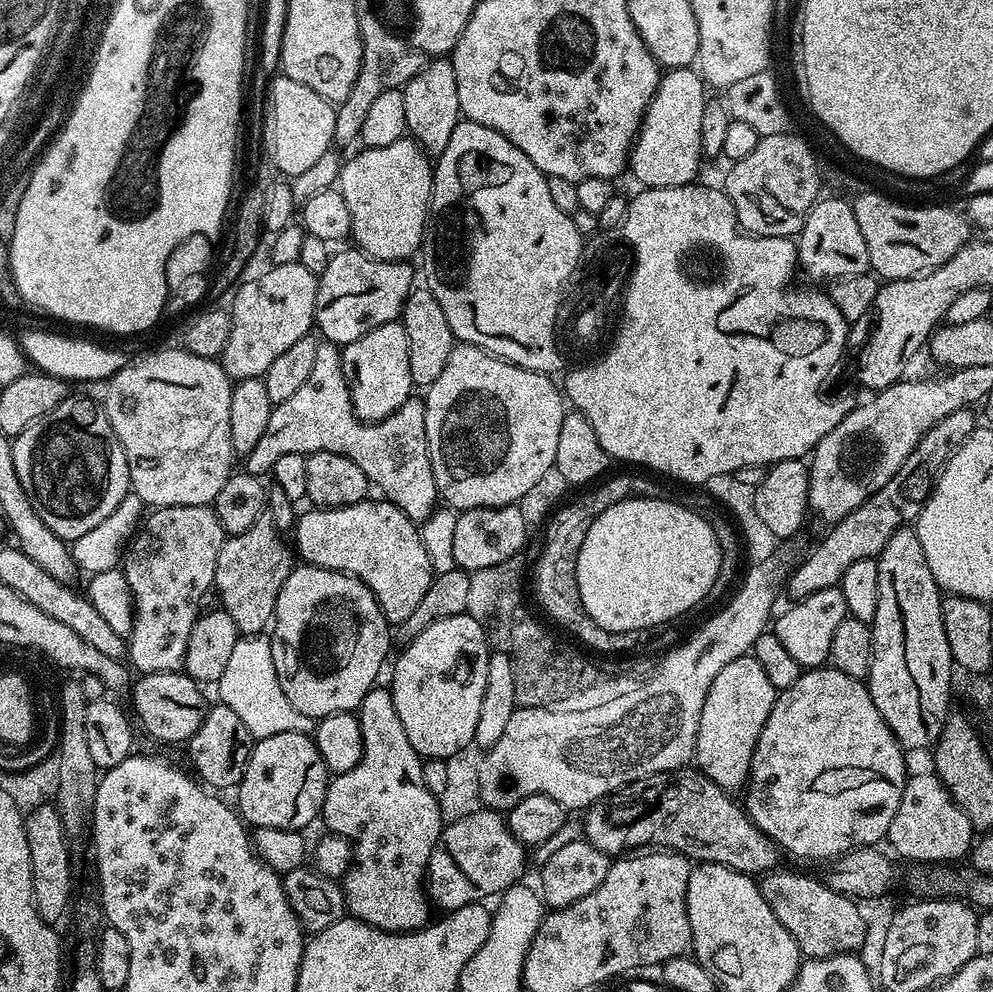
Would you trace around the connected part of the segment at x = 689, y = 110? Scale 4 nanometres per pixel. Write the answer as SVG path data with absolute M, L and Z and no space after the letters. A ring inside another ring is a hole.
M695 67L665 71L655 98L644 112L644 121L633 143L627 167L644 188L669 188L693 183L702 161L702 114L706 85Z

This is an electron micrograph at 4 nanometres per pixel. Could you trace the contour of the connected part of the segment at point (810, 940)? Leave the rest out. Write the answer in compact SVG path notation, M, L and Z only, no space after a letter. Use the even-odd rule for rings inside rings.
M773 870L759 877L760 893L762 898L766 898L766 906L774 910L774 918L790 930L801 953L808 958L837 956L843 952L859 953L868 936L864 916L860 913L861 905L853 897L834 891L823 879L815 880L800 872L780 871Z

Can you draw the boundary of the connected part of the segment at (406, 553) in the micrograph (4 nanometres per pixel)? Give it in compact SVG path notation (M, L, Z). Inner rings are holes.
M383 498L372 499L341 508L316 506L313 512L301 511L295 517L294 552L303 563L357 576L374 594L389 625L399 626L430 590L434 569L414 521L398 505Z

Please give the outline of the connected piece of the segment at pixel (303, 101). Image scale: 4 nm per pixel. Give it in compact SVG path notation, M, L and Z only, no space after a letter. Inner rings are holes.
M276 74L269 80L272 81L268 84L268 97L264 100L263 149L273 159L279 175L284 178L291 178L303 174L316 159L322 158L322 154L326 154L333 147L336 139L334 134L336 108L333 101L322 98L322 94L310 90L310 86L302 86L302 82L294 82L294 78Z

